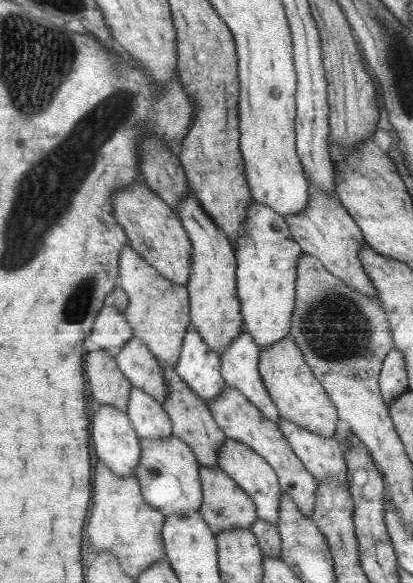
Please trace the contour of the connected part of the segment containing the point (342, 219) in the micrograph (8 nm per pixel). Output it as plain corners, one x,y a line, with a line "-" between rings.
308,180
308,203
300,213
286,217
284,220
288,223
292,237
297,244
300,244
303,252
316,257
332,275
340,277
348,287
356,289
364,297
378,297
376,287
368,277
358,256
360,247
365,243
362,230
338,197
320,191
312,181

